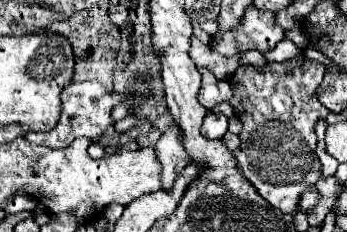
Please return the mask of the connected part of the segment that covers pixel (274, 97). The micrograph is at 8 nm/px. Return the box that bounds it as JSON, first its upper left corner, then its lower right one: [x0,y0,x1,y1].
[229,56,329,212]

